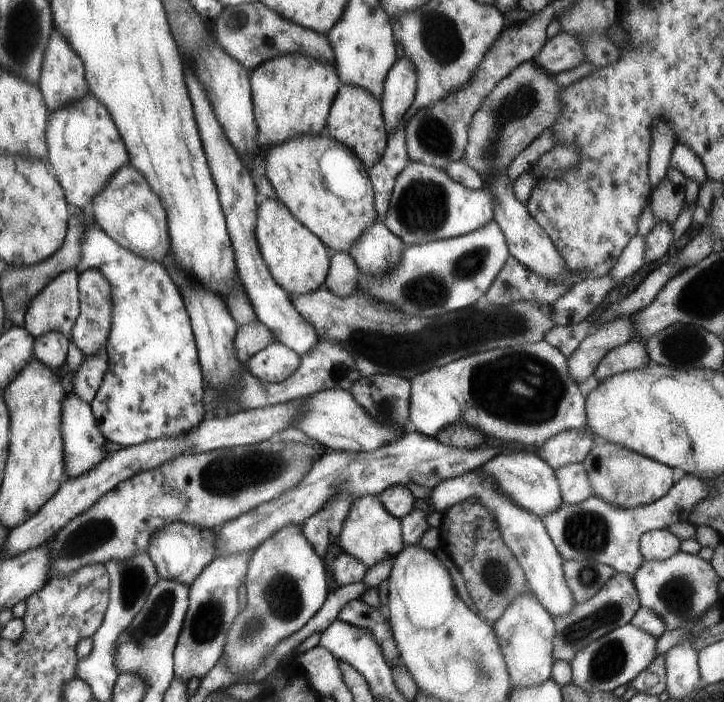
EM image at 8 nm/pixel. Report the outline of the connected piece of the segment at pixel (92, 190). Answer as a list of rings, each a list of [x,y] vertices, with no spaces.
[[[90,91],[77,101],[49,112],[45,140],[48,162],[70,207],[87,210],[92,198],[128,162],[124,142],[110,112],[106,112],[106,106],[102,106]]]

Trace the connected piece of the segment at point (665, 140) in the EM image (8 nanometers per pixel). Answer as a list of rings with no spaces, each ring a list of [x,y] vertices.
[[[661,121],[654,128],[654,140],[650,150],[649,182],[651,189],[656,189],[663,179],[667,179],[669,161],[677,142],[674,132]]]

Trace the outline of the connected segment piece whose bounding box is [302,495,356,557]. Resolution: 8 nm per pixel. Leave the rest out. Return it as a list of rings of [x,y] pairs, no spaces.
[[[341,495],[328,502],[320,513],[310,516],[302,525],[303,536],[308,540],[312,549],[323,557],[329,544],[336,541],[342,529],[343,521],[349,511],[350,504],[355,500],[353,495]]]

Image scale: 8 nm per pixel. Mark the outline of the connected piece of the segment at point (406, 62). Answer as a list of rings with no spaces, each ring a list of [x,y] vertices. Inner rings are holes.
[[[400,53],[390,68],[381,97],[383,120],[388,134],[394,133],[403,122],[403,117],[415,98],[416,74],[410,60]]]

